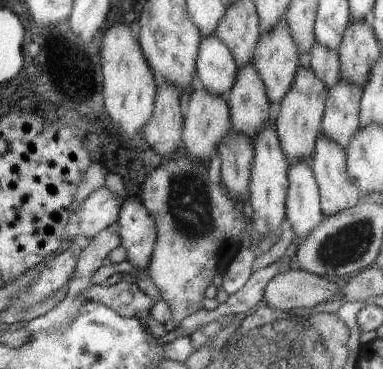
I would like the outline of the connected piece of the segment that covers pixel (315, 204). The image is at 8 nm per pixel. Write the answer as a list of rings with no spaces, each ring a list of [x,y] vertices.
[[[307,158],[288,166],[285,222],[295,234],[292,247],[305,242],[311,230],[323,220],[320,194],[311,163],[312,158]]]

